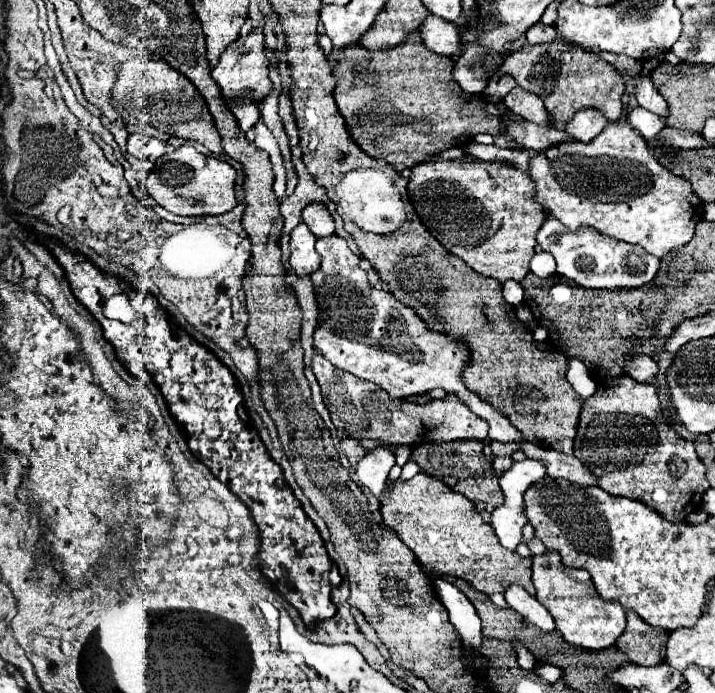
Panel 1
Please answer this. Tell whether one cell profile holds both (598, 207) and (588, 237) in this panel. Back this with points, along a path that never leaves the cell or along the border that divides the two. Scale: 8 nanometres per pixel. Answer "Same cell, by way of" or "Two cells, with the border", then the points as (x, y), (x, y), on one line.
Two cells, with the border (547, 212), (556, 216), (569, 230), (575, 231), (584, 225), (592, 226), (601, 234), (643, 247)

